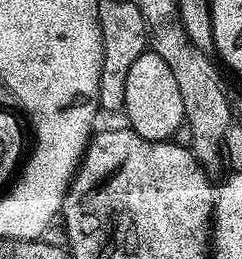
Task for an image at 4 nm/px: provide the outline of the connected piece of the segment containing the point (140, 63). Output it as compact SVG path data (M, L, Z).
M145 52L134 60L130 73L126 76L126 94L124 96L123 117L128 117L127 125L138 136L155 142L169 141L184 122L182 92L174 81L174 72L162 56Z

